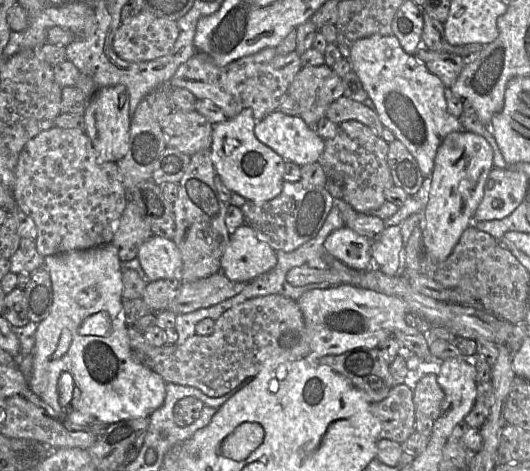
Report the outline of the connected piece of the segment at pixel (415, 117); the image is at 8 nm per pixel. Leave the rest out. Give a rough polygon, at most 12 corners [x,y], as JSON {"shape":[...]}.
{"shape":[[395,35],[349,46],[382,124],[431,178],[463,131],[445,86]]}

